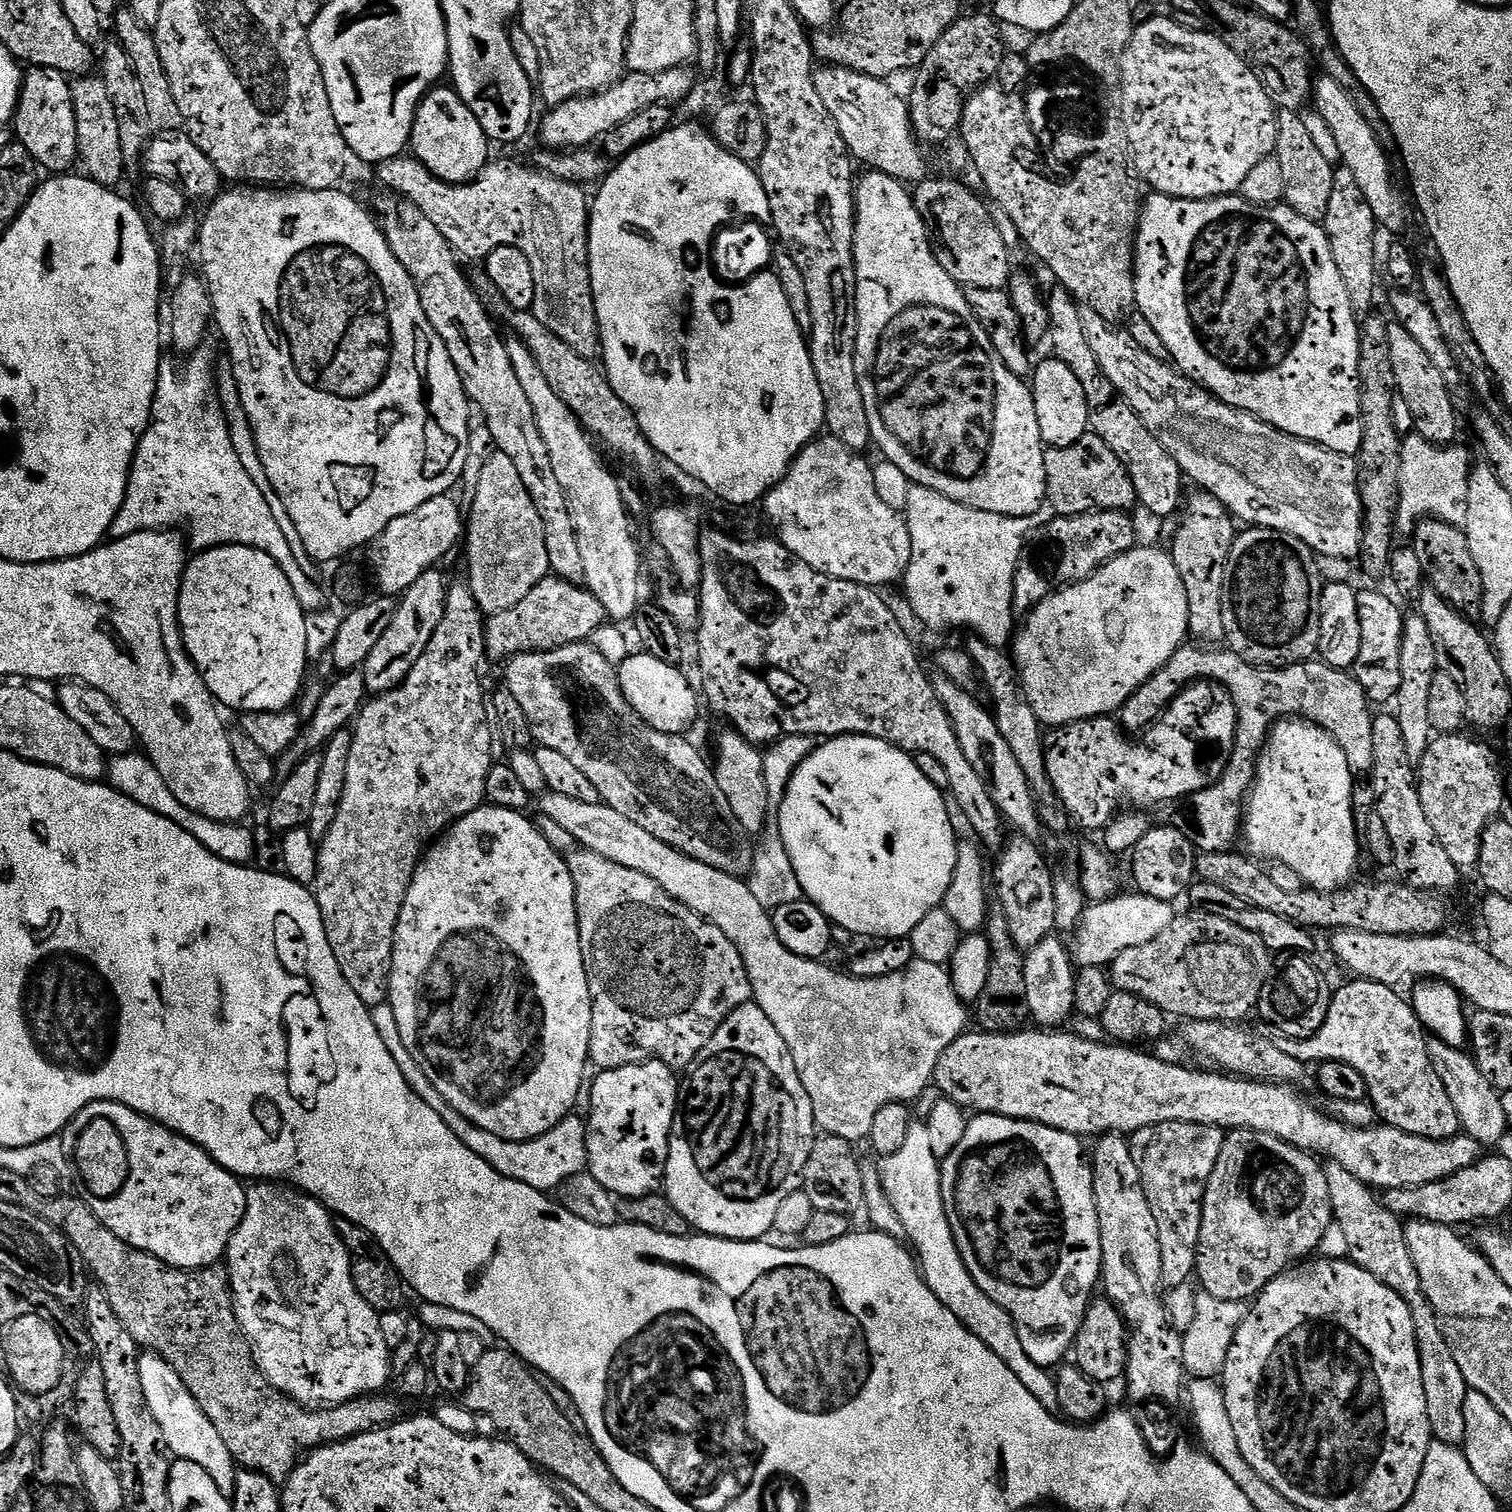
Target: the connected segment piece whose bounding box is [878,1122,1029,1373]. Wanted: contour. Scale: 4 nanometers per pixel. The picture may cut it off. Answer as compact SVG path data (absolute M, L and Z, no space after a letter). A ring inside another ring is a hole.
M914 1122L898 1154L890 1154L879 1161L880 1181L890 1202L898 1210L904 1236L912 1239L911 1247L918 1257L918 1267L928 1288L974 1335L982 1338L982 1342L986 1342L986 1346L990 1346L998 1358L1008 1363L1010 1370L1023 1373L1029 1367L1028 1355L1022 1350L1011 1314L999 1299L991 1300L989 1293L980 1288L972 1277L969 1261L964 1261L956 1245L956 1236L948 1221L949 1209L940 1189L940 1165L941 1161L934 1150L930 1150L927 1123Z

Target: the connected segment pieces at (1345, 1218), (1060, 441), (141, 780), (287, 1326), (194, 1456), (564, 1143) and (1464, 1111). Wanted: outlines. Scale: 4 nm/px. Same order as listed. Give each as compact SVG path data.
M1331 1162L1325 1163L1323 1169L1326 1182L1330 1186L1334 1224L1337 1229L1340 1227L1344 1244L1348 1247L1347 1259L1362 1270L1374 1274L1374 1278L1390 1286L1390 1290L1394 1290L1394 1294L1398 1294L1402 1302L1410 1306L1410 1318L1414 1318L1418 1358L1422 1362L1426 1414L1430 1418L1433 1437L1441 1444L1463 1445L1466 1416L1462 1414L1462 1406L1470 1389L1462 1370L1458 1370L1458 1362L1454 1362L1454 1354L1450 1354L1450 1346L1446 1346L1446 1338L1440 1329L1434 1306L1430 1306L1422 1290L1414 1258L1410 1258L1410 1250L1404 1237L1405 1225L1401 1217L1395 1216L1389 1208L1385 1208L1381 1197L1361 1180L1354 1178L1350 1170Z
M1049 358L1035 365L1030 377L1034 406L1038 414L1040 433L1048 448L1068 448L1078 443L1090 428L1090 409L1082 382L1074 378L1074 370L1066 362Z
M136 755L118 756L109 763L107 779L110 781L111 787L126 794L126 798L138 802L138 806L146 806L146 810L154 810L154 814L162 814L166 818L170 818L175 824L182 826L182 830L194 834L194 838L198 838L198 842L202 842L202 846L206 846L206 850L210 850L218 858L231 864L245 866L251 865L255 861L252 859L256 856L256 836L250 829L244 828L243 823L223 824L214 822L202 814L194 814L194 810L182 806L182 802L178 802L178 798L174 798L174 790L170 790L170 786L166 786L166 782L162 778L162 774L158 774L156 763L148 759L147 755Z
M256 1182L247 1189L247 1193L246 1214L240 1225L234 1230L228 1243L226 1267L228 1278L232 1282L232 1301L236 1317L244 1332L244 1337L252 1345L252 1357L255 1358L260 1373L268 1379L273 1388L305 1406L335 1406L357 1400L360 1396L383 1393L387 1389L384 1387L388 1384L388 1376L393 1375L393 1370L386 1338L382 1338L380 1313L374 1311L370 1302L366 1302L366 1298L362 1298L362 1294L358 1294L358 1286L352 1277L353 1253L348 1252L347 1246L344 1245L344 1240L340 1237L339 1230L336 1229L337 1221L334 1219L333 1213L329 1212L313 1196L307 1196L299 1188L293 1188L284 1182Z
M150 1351L141 1355L140 1377L146 1402L150 1402L150 1410L154 1418L158 1418L158 1426L162 1426L167 1451L177 1460L202 1466L202 1470L206 1470L206 1474L214 1478L214 1486L218 1486L218 1490L222 1490L222 1494L230 1498L234 1494L238 1465L230 1450L226 1450L226 1442L222 1442L218 1430L214 1430L214 1422L210 1422L210 1418L202 1414L202 1406L194 1402L194 1394L186 1390L186 1382L178 1378L176 1371L157 1352Z
M575 1114L568 1116L554 1130L550 1130L537 1140L506 1140L492 1142L487 1155L491 1164L506 1178L526 1182L534 1190L551 1193L574 1175L583 1173L588 1166L588 1126L587 1121Z
M1435 1038L1428 1041L1428 1053L1436 1073L1440 1075L1442 1086L1446 1086L1446 1094L1450 1094L1450 1102L1454 1102L1463 1135L1474 1138L1482 1146L1498 1143L1510 1132L1501 1093L1489 1082L1486 1074L1478 1070L1475 1059L1467 1051L1451 1048Z

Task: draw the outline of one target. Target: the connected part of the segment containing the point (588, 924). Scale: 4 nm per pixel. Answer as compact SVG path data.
M596 856L593 864L584 864L578 868L578 903L576 915L580 918L580 945L584 955L584 969L588 975L588 985L592 995L592 1045L588 1051L591 1063L596 1064L597 1069L620 1068L629 1059L628 1052L624 1048L612 1048L612 1044L637 1044L642 1051L648 1052L649 1057L663 1060L664 1063L675 1065L676 1060L692 1060L696 1055L707 1049L712 1036L720 1029L720 1023L724 1021L736 1008L752 1000L752 984L748 981L748 971L730 938L718 930L709 920L704 920L675 900L654 878L646 878L646 874L638 874L638 870L630 870L626 866L618 866L618 862L610 862L610 858Z

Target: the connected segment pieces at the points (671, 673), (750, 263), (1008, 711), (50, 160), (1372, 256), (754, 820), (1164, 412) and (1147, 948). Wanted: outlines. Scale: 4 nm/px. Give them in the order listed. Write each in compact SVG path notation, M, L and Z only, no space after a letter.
M647 654L629 655L623 664L619 665L620 685L622 694L634 706L634 710L654 730L662 730L666 734L679 736L687 733L688 727L696 720L700 712L700 704L696 701L696 692L692 684L679 671L675 664L667 664L658 658Z
M768 208L764 211L764 216L752 216L752 212L732 212L728 220L720 220L720 224L712 228L712 236L708 236L708 272L712 272L716 284L721 284L728 292L741 292L760 281L760 270L767 265L769 267L774 258L774 247L772 248L765 228L772 223L772 210Z
M972 638L972 641L966 645L966 651L972 657L978 676L980 672L981 678L984 679L984 688L988 691L989 698L992 699L991 707L994 709L996 725L1002 738L1006 738L1010 750L1014 750L1014 758L1018 758L1018 766L1022 766L1029 784L1032 785L1033 792L1043 794L1045 791L1047 793L1050 783L1044 761L1046 740L1043 735L1040 737L1041 722L1034 714L1032 705L1028 703L1028 697L1024 695L1022 681L1013 657L1005 649L990 646L979 638Z
M29 67L22 76L22 91L20 106L16 109L14 129L19 143L30 150L41 169L49 168L49 173L64 174L73 163L77 163L78 130L76 129L76 115L72 105L72 85L69 77L58 70L49 68Z
M1336 168L1334 194L1330 194L1330 210L1326 210L1322 227L1328 235L1334 262L1338 262L1338 270L1342 270L1342 278L1349 292L1353 297L1360 298L1363 292L1371 290L1372 283L1376 280L1378 225L1374 218L1374 210L1370 210L1370 202L1366 202L1362 190L1358 190L1358 182L1354 182L1354 174L1349 168Z
M727 730L716 740L716 760L714 771L718 786L722 786L722 794L726 794L726 802L730 802L730 810L734 810L734 818L742 822L749 836L756 838L763 833L770 823L768 807L773 807L774 800L766 786L764 773L764 752L757 745L749 742L741 732Z
M1092 318L1086 324L1088 336L1092 339L1094 354L1100 363L1104 377L1109 380L1117 393L1142 418L1142 422L1166 446L1166 450L1178 462L1181 473L1192 480L1197 489L1214 494L1237 521L1243 522L1248 516L1248 495L1256 496L1256 504L1264 508L1268 503L1292 511L1292 525L1286 531L1299 540L1304 540L1317 557L1329 556L1332 560L1352 560L1361 555L1364 547L1364 507L1360 501L1360 486L1356 479L1357 461L1312 444L1299 440L1285 432L1279 432L1265 420L1259 420L1249 412L1238 410L1226 402L1216 399L1207 388L1200 387L1193 380L1181 374L1171 363L1164 363L1151 357L1127 335L1111 332L1109 325L1099 318Z
M1199 910L1189 913L1189 916L1177 915L1176 919L1170 922L1170 926L1162 930L1162 934L1158 934L1144 946L1122 950L1122 954L1118 954L1118 958L1114 958L1110 965L1111 985L1117 992L1129 992L1138 994L1138 998L1146 998L1146 1002L1158 1006L1172 1018L1184 1016L1185 1021L1243 1021L1243 1016L1248 1016L1251 1012L1253 1015L1254 1009L1260 1003L1260 968L1267 966L1270 959L1269 950L1258 934L1250 934L1250 930L1226 918L1218 918L1214 914Z

